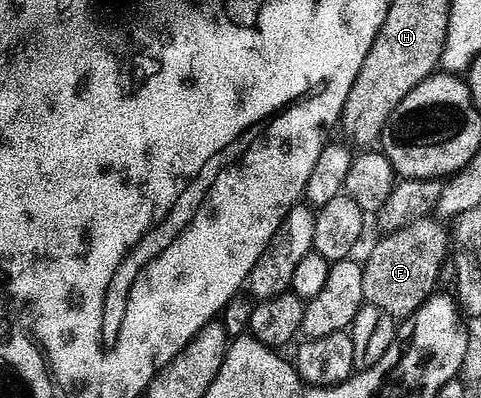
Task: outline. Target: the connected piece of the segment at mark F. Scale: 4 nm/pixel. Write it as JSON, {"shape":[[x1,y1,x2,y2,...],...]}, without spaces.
{"shape":[[426,217,398,231,390,231,384,238,363,263,365,302,377,306,396,321,408,321,434,298,436,291,433,290,441,279,445,258,448,260,451,255,451,231,440,218]]}

